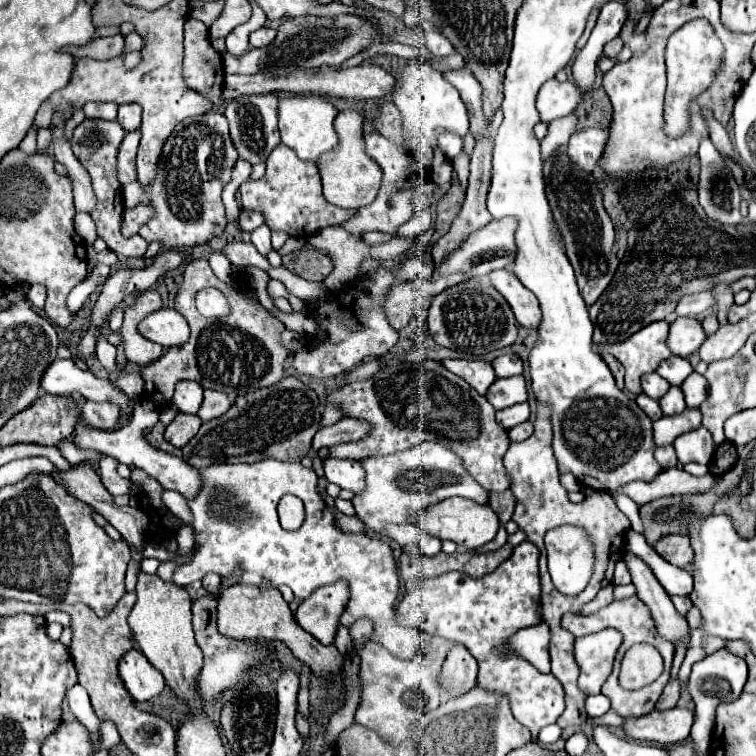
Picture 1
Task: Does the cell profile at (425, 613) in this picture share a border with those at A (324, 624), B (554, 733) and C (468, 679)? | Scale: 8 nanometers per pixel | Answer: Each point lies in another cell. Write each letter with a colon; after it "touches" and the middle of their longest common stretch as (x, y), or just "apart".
A: apart
B: touches (544, 727)
C: touches (472, 656)

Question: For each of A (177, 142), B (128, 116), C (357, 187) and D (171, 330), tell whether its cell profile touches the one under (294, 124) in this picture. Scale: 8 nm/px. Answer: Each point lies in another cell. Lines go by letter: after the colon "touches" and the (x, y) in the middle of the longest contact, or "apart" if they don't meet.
A: apart
B: apart
C: touches (337, 138)
D: apart

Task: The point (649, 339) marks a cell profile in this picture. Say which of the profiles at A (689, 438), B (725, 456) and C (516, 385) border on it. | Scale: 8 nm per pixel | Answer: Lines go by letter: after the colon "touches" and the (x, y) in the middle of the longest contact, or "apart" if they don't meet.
A: apart
B: apart
C: apart

